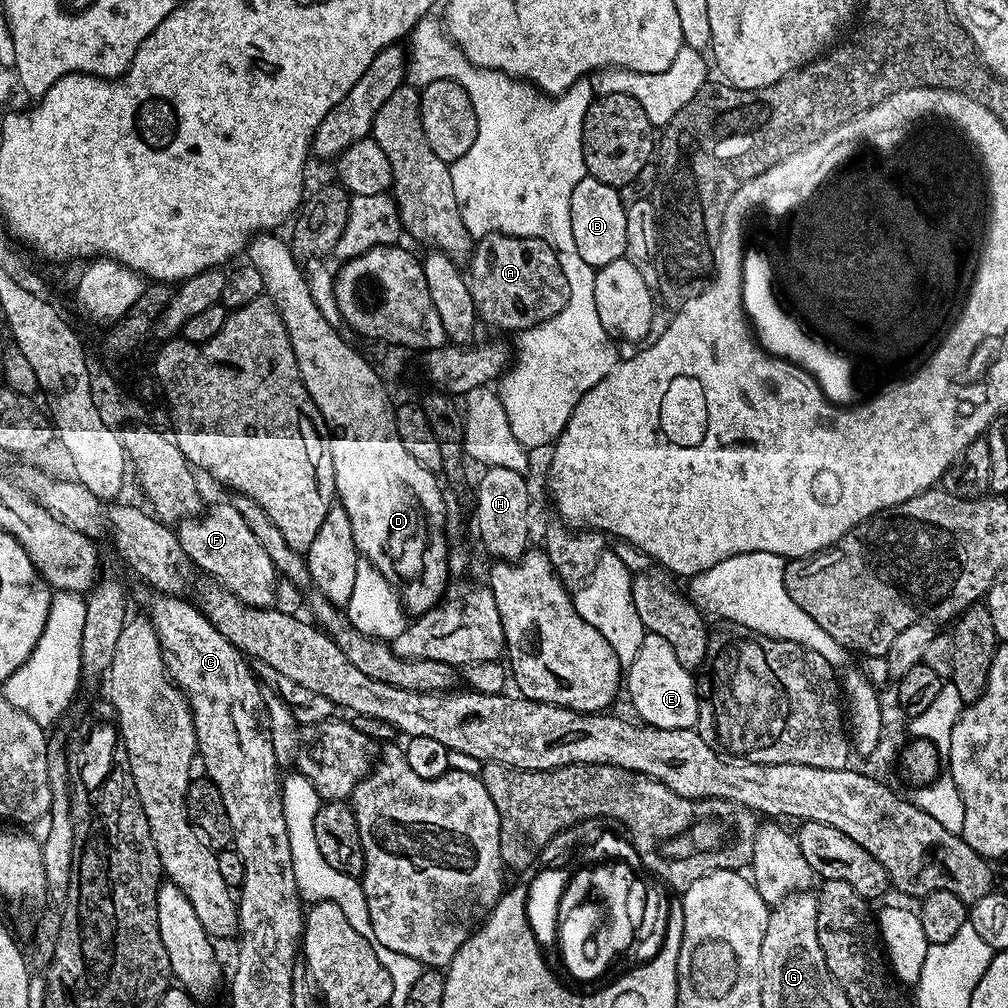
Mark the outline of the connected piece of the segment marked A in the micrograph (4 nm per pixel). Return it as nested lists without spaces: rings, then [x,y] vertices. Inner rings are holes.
[[[491,232],[479,237],[470,253],[472,261],[466,267],[466,279],[477,317],[485,325],[509,328],[512,334],[519,334],[526,328],[554,318],[554,314],[558,314],[568,304],[568,273],[561,257],[559,260],[556,256],[559,256],[557,249],[536,236],[507,236],[501,232]]]

